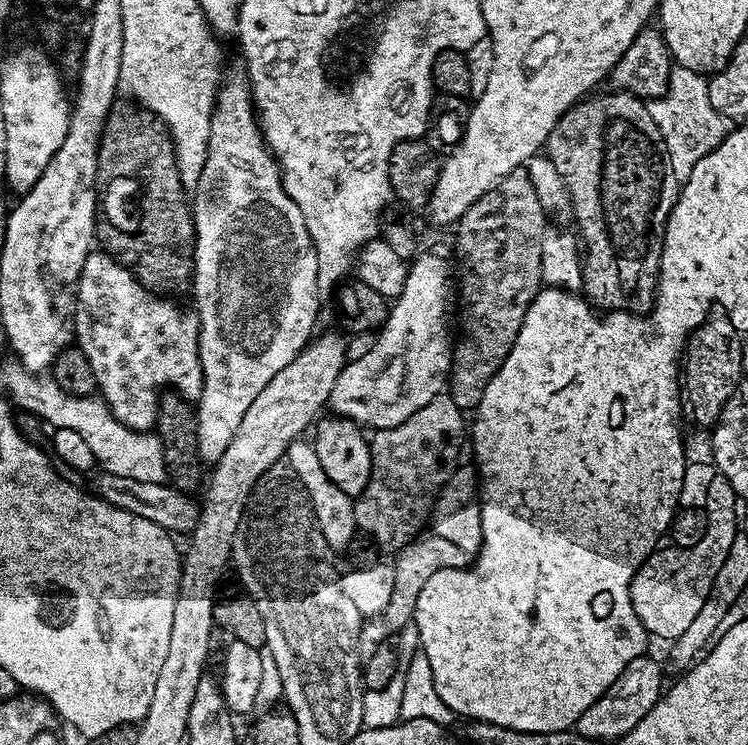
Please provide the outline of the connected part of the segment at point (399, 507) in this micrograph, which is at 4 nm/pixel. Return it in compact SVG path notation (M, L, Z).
M439 396L418 409L410 419L394 428L379 428L370 438L371 477L360 496L353 501L357 529L370 534L384 552L401 553L420 535L429 521L435 495L455 472L459 461L461 440L458 438L463 411L447 397Z

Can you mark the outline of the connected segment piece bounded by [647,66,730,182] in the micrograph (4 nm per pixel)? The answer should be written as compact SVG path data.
M673 67L668 79L668 93L651 99L647 108L662 134L674 174L681 182L688 179L692 167L703 156L713 152L730 131L728 117L720 114L708 101L705 77L689 68Z

